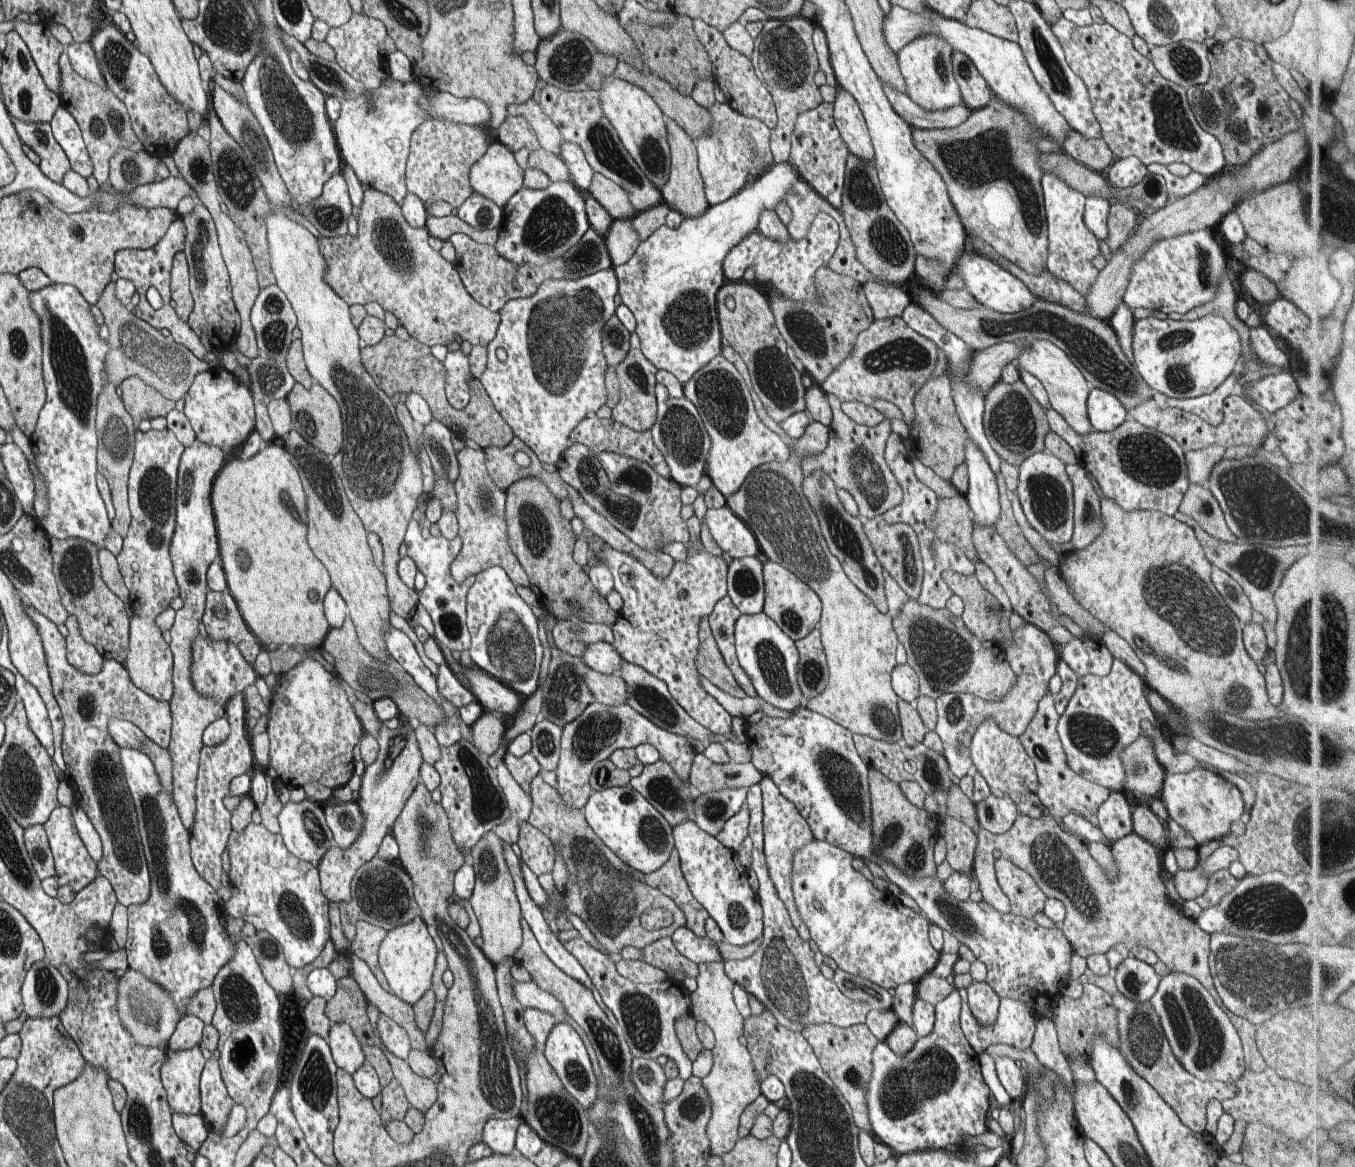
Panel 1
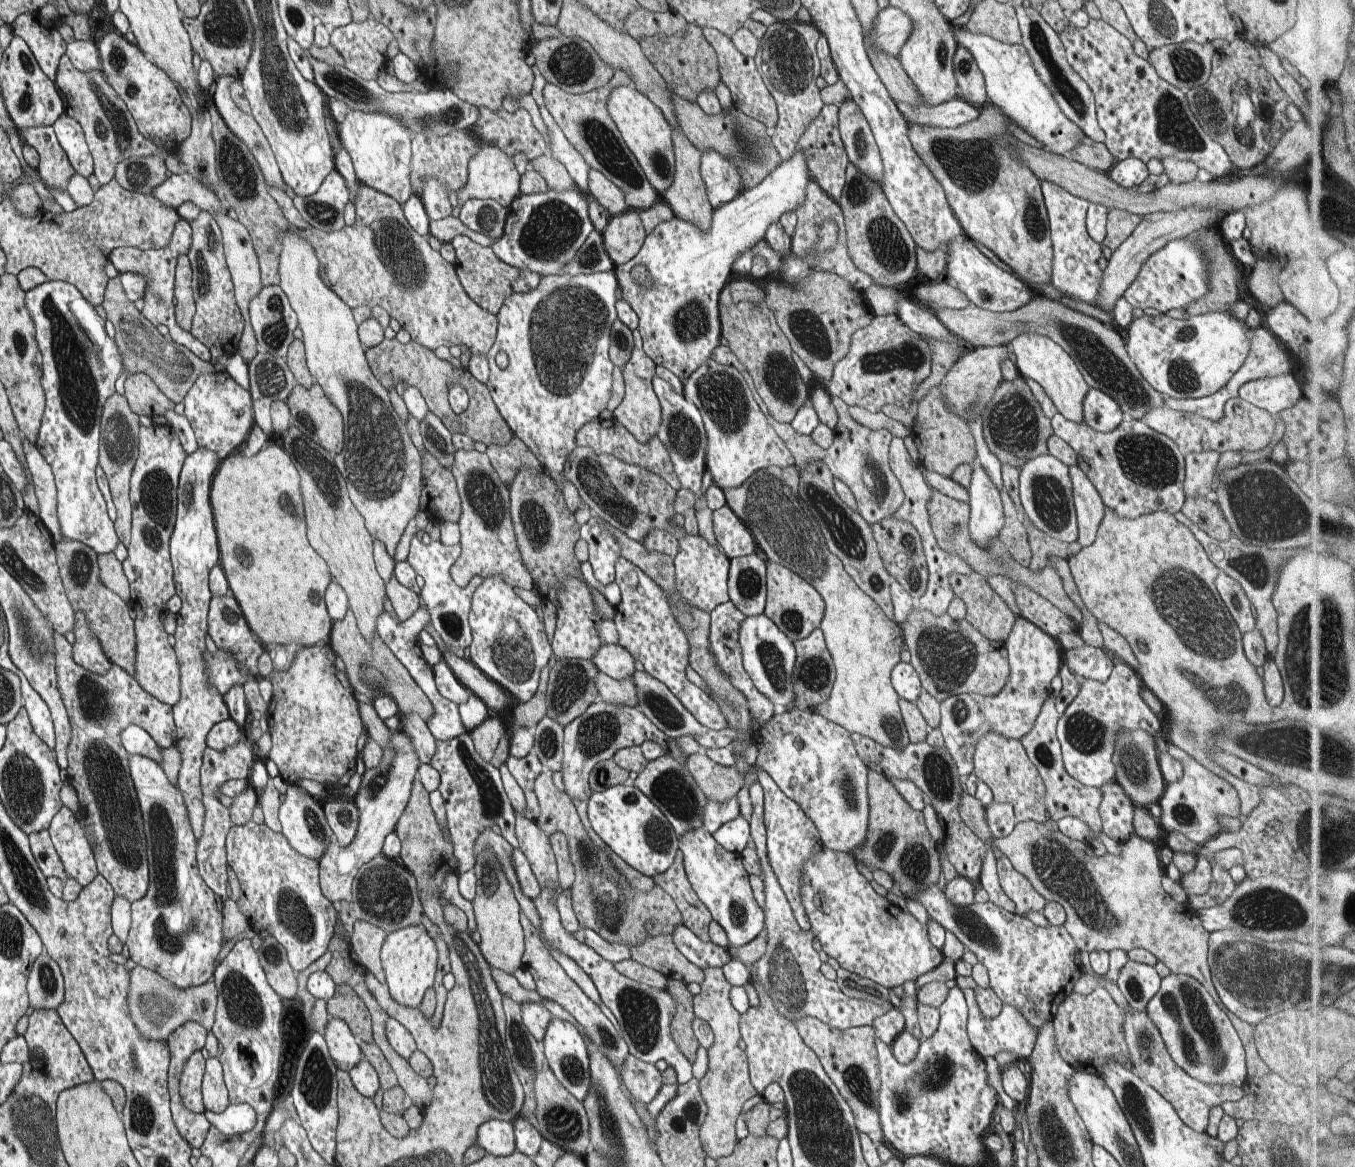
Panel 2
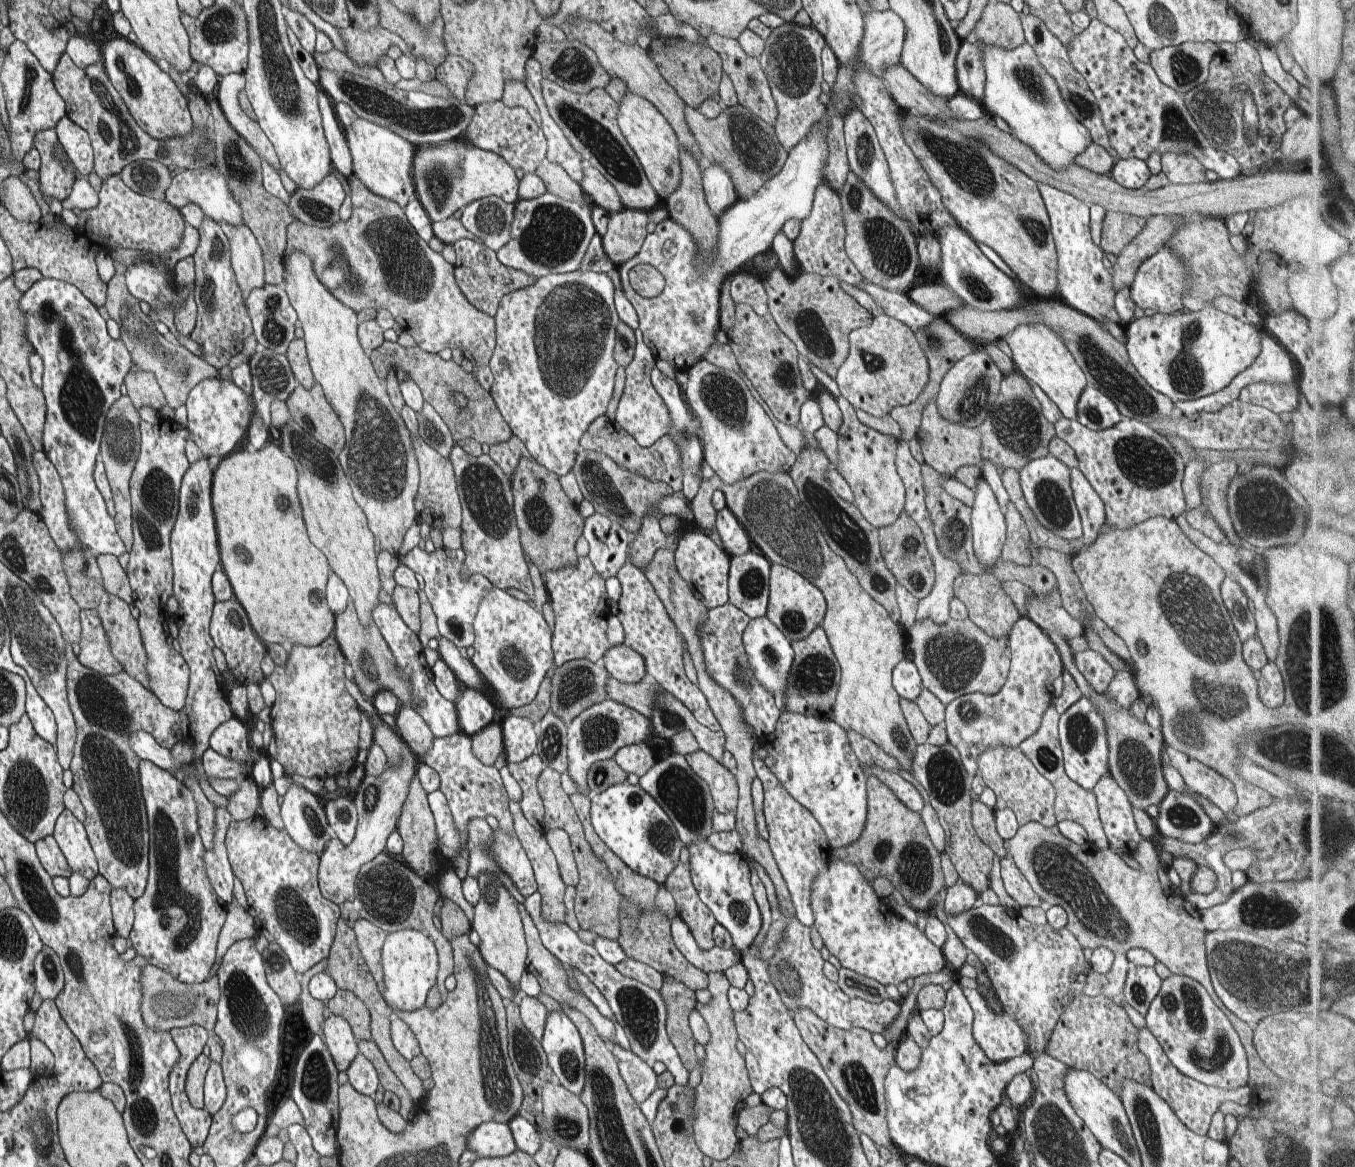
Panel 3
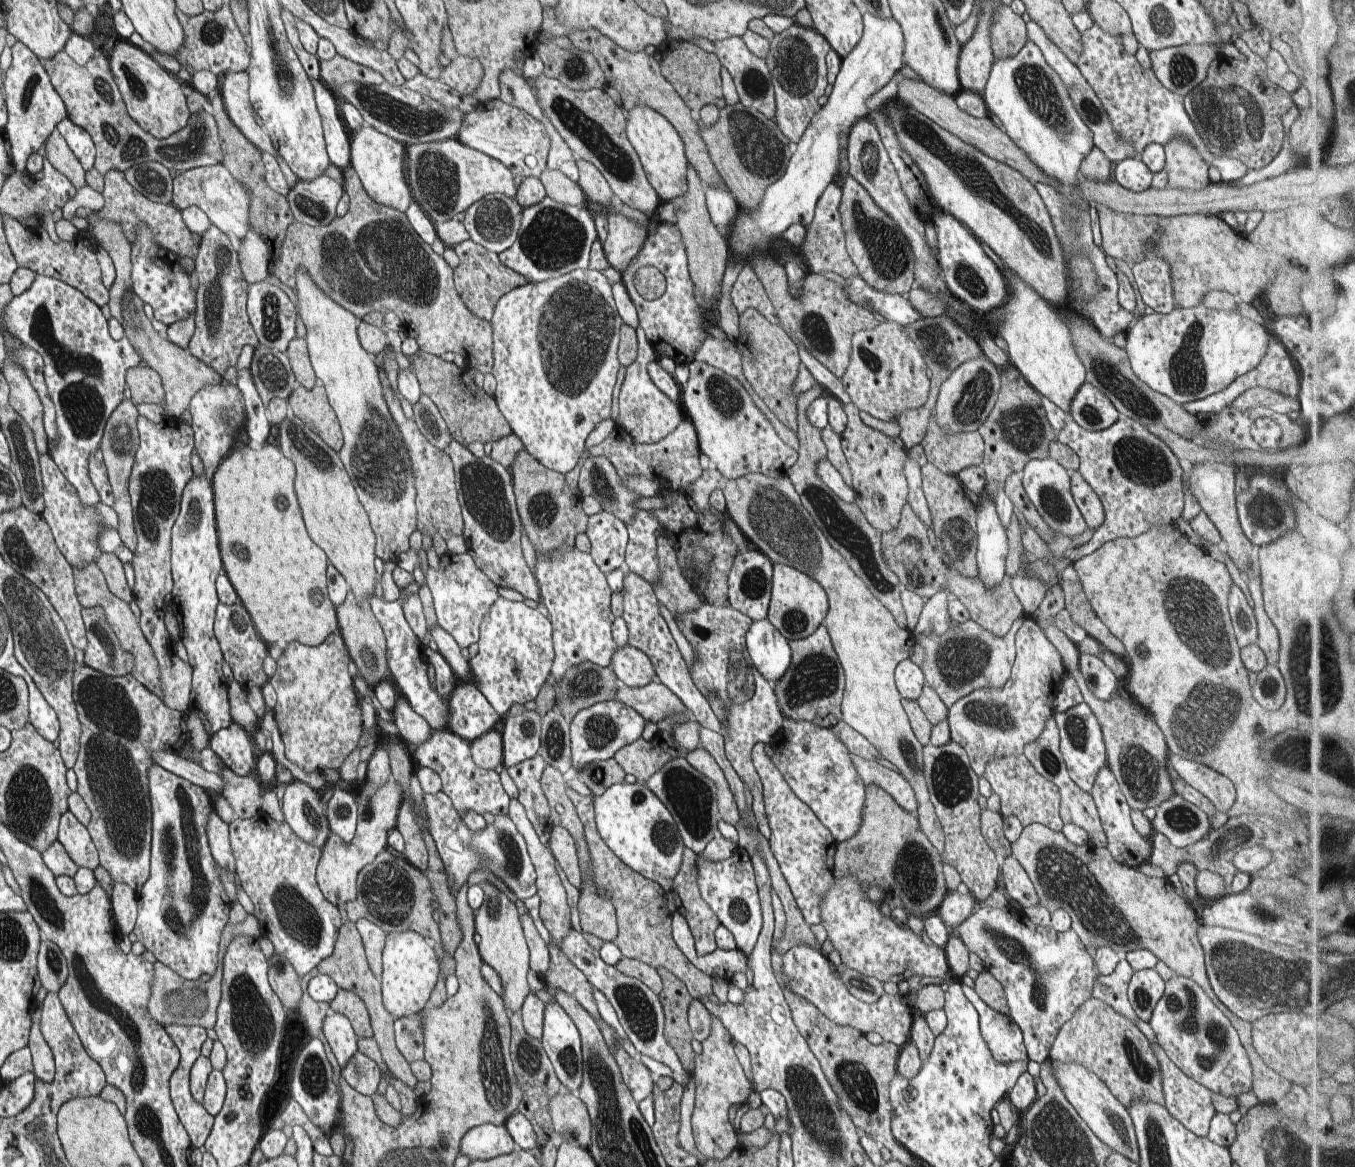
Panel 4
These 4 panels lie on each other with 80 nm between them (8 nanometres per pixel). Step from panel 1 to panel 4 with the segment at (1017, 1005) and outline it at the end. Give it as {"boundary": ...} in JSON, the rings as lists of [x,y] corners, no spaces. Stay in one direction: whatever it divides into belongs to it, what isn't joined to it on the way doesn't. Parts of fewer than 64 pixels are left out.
{"boundary":[[[964,984],[962,991],[979,1015],[980,1034],[996,1063],[1021,1062],[1029,1060],[1019,1027],[1012,1018],[990,1008],[975,989]]]}

